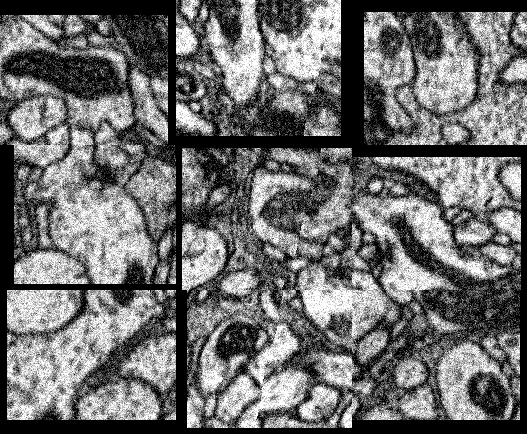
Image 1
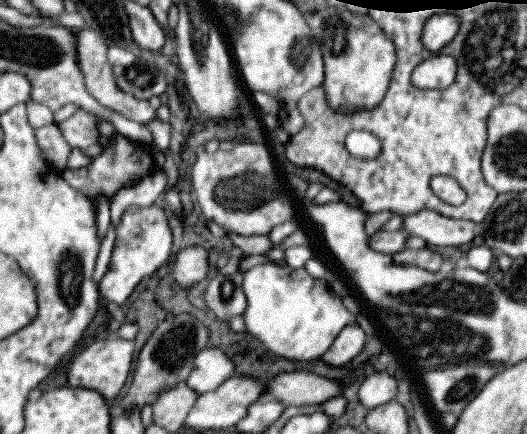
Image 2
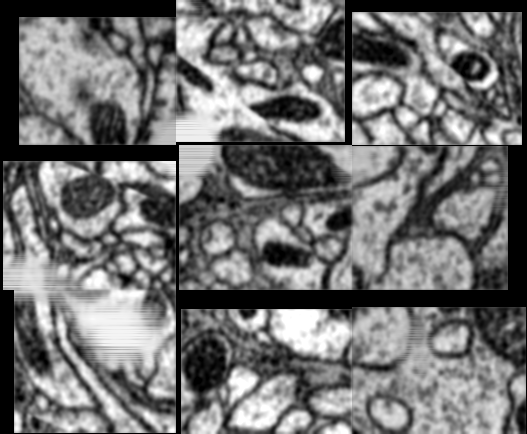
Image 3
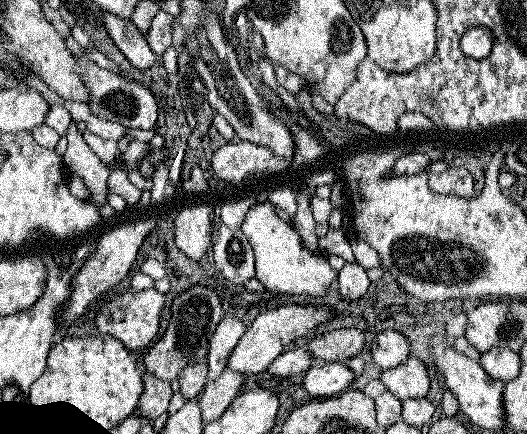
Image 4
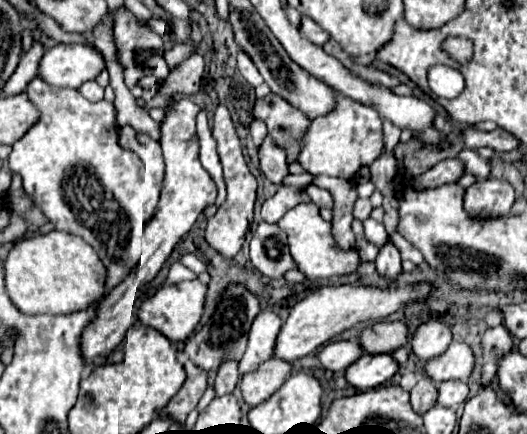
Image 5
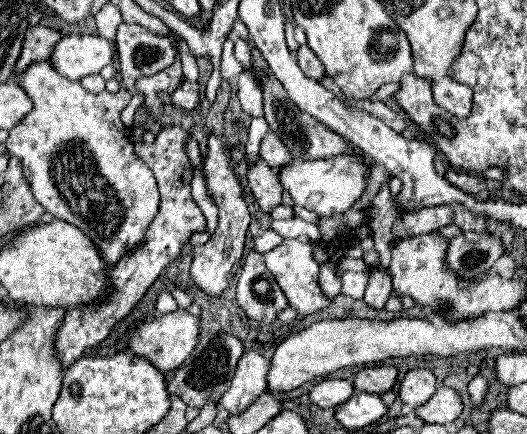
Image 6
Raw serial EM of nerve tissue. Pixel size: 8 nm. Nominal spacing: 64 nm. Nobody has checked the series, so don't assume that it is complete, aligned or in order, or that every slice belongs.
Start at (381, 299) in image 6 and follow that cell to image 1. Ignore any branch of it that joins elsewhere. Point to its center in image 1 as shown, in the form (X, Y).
(368, 348)

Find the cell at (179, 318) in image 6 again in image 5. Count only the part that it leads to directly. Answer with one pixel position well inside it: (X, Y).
(176, 311)

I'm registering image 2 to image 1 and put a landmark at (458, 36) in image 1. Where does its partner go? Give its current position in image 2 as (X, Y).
(369, 40)

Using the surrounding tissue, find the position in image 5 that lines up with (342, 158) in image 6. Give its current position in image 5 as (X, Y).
(345, 119)

